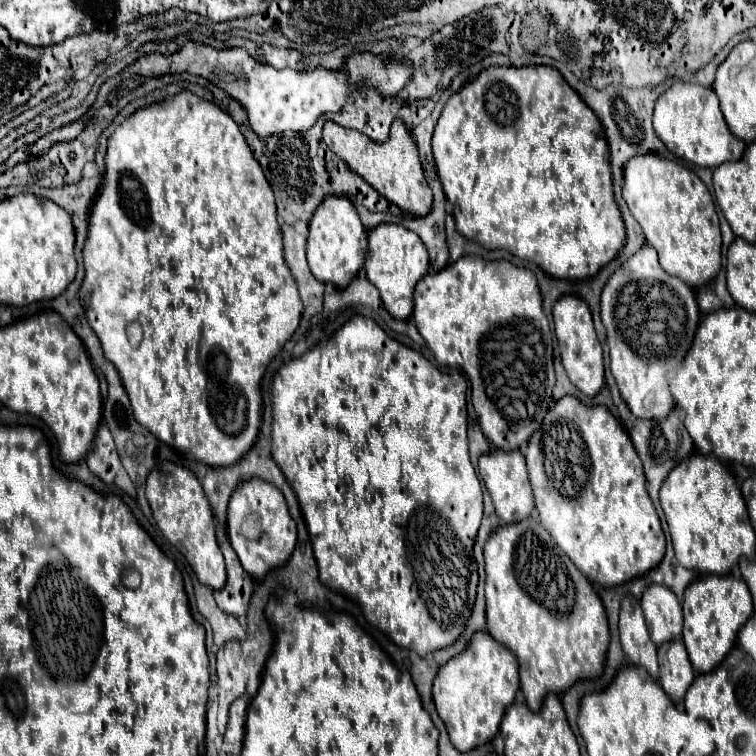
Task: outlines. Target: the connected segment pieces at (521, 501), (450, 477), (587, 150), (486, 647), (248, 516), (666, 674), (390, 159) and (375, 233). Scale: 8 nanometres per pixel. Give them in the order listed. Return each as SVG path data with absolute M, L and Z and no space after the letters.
M491 450L487 454L479 456L479 474L485 480L487 492L491 494L493 506L497 516L503 522L517 522L529 518L533 510L533 494L531 494L531 484L527 480L527 468L525 468L525 458L521 450Z
M365 316L351 318L335 334L331 334L331 338L315 342L303 356L283 364L283 368L277 370L271 382L271 454L299 500L317 558L321 582L333 590L353 596L363 606L363 612L373 626L385 632L397 646L415 650L419 656L453 644L453 640L457 640L457 636L461 634L475 602L479 576L477 564L473 560L473 544L483 516L483 492L479 478L469 462L465 392L467 380L463 374L445 374L437 370L419 352L395 342L373 318Z
M489 66L475 80L465 84L457 94L451 96L441 118L433 132L433 156L439 180L443 184L447 200L459 210L455 216L457 232L467 240L477 240L487 248L505 248L521 260L529 260L545 270L549 276L565 280L585 280L595 276L601 266L609 264L625 244L625 226L619 214L619 208L613 200L611 168L609 168L609 150L603 134L603 126L593 114L591 108L579 98L579 94L565 82L561 72L551 66Z
M485 630L475 632L471 642L467 644L467 648L463 652L459 652L457 656L453 656L445 666L439 668L435 682L433 682L433 700L435 700L441 720L447 726L453 746L461 752L469 752L479 746L479 736L481 736L481 746L485 742L489 742L497 734L501 716L503 716L505 708L509 704L513 704L517 690L519 690L519 666L517 666L517 658L513 656L513 652L507 646L503 646L501 642L497 642L489 632L485 632Z
M253 478L241 482L231 494L227 510L227 536L245 572L253 578L263 578L271 568L277 568L291 558L297 542L297 528L287 512L283 494L273 484Z
M681 638L669 640L659 646L659 684L667 692L673 704L679 704L689 684L695 678L695 670L689 662L685 644Z
M399 118L393 120L391 134L381 144L369 140L365 134L359 134L357 130L343 128L335 122L325 122L323 140L337 156L341 156L349 164L349 168L353 168L353 172L357 172L361 178L365 178L389 202L393 202L401 210L407 210L415 216L425 216L429 212L429 208L431 208L431 188L425 180L413 136L407 130L403 120L399 120Z
M379 224L369 232L369 250L365 256L367 278L379 290L383 306L397 320L407 320L413 310L413 288L421 276L429 270L429 256L425 246L413 232L399 224Z

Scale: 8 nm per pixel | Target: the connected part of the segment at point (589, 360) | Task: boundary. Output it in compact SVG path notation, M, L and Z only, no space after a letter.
M561 296L555 306L553 306L553 330L557 336L557 344L559 344L559 352L561 352L561 360L565 366L565 372L569 376L569 380L587 396L595 396L603 384L603 350L601 344L597 340L595 328L593 328L593 320L591 320L591 312L589 306L585 304L585 300L581 300L579 296Z

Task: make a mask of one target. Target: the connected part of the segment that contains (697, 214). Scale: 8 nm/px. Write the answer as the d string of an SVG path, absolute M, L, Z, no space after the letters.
M645 154L635 156L625 164L625 182L623 182L623 198L635 216L635 220L641 224L647 244L653 246L659 252L659 262L671 276L677 276L685 280L691 288L701 288L709 284L721 266L721 230L719 230L719 218L713 204L713 198L703 184L703 180L687 170L683 164L677 164L673 160Z

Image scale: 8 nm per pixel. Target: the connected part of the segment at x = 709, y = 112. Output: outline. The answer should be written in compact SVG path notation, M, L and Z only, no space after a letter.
M675 82L671 88L667 88L655 104L653 128L659 140L673 154L697 166L717 168L727 160L739 160L745 150L745 142L733 138L733 134L729 132L723 120L717 94L711 88L705 88L701 84Z

